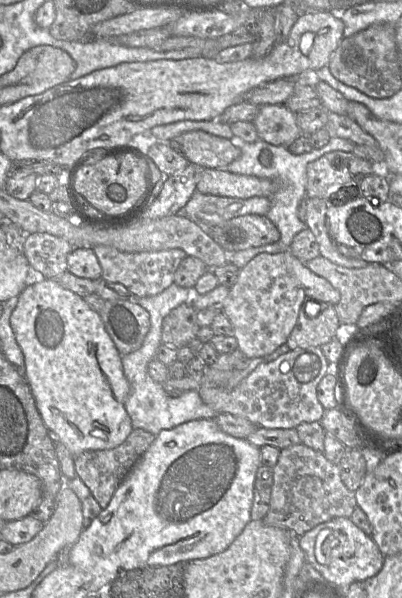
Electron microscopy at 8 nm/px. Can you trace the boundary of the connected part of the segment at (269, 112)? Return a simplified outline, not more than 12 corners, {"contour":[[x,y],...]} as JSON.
{"contour":[[284,105],[258,107],[260,141],[287,146],[302,135]]}

